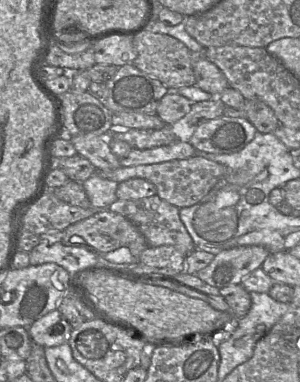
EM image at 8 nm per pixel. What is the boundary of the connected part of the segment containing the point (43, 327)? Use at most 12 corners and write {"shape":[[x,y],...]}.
{"shape":[[55,309],[30,325],[33,342],[67,343],[72,330]]}

